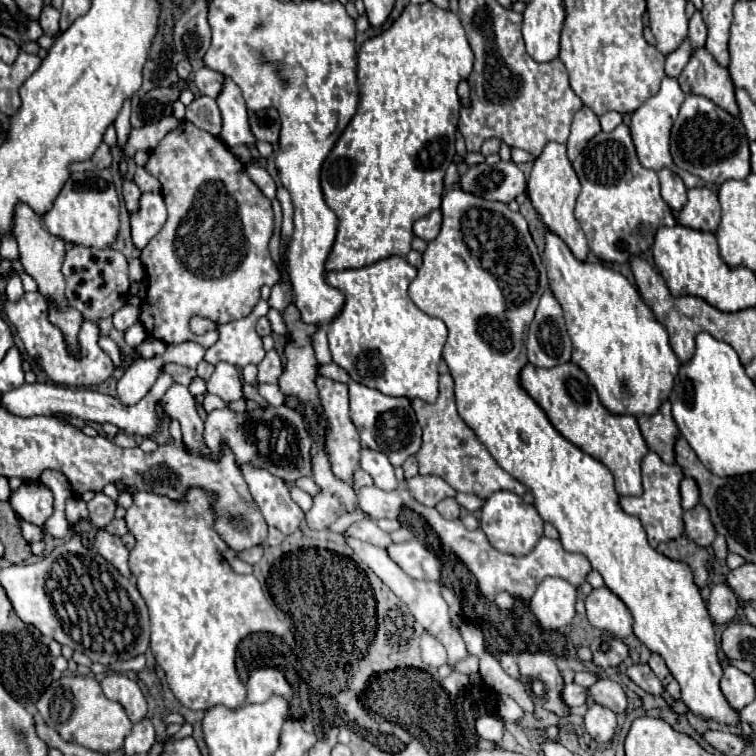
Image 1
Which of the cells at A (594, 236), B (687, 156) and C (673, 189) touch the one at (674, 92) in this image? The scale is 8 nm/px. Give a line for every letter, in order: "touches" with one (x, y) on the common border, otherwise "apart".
A: touches (636, 152)
B: touches (670, 132)
C: touches (667, 168)

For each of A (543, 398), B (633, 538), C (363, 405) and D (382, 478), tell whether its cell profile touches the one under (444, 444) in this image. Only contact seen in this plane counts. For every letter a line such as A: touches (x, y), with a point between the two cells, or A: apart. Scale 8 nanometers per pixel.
A: apart
B: touches (480, 441)
C: touches (419, 424)
D: apart

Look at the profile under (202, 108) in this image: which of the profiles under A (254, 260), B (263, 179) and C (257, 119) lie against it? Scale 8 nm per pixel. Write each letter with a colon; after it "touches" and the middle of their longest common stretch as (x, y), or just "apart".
A: touches (201, 129)
B: apart
C: apart

